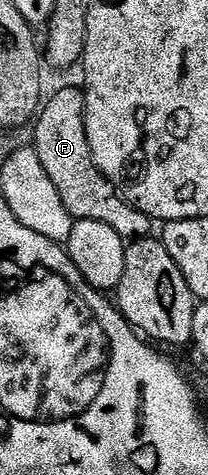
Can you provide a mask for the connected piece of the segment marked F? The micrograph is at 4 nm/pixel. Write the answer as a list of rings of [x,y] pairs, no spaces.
[[[80,86],[65,87],[53,96],[44,100],[39,114],[36,116],[35,137],[33,147],[43,168],[51,177],[59,198],[63,201],[67,212],[74,220],[103,221],[103,225],[111,225],[115,233],[119,233],[127,241],[148,239],[154,220],[135,209],[116,189],[109,184],[109,178],[97,168],[91,157],[91,149],[85,132],[85,92]]]

